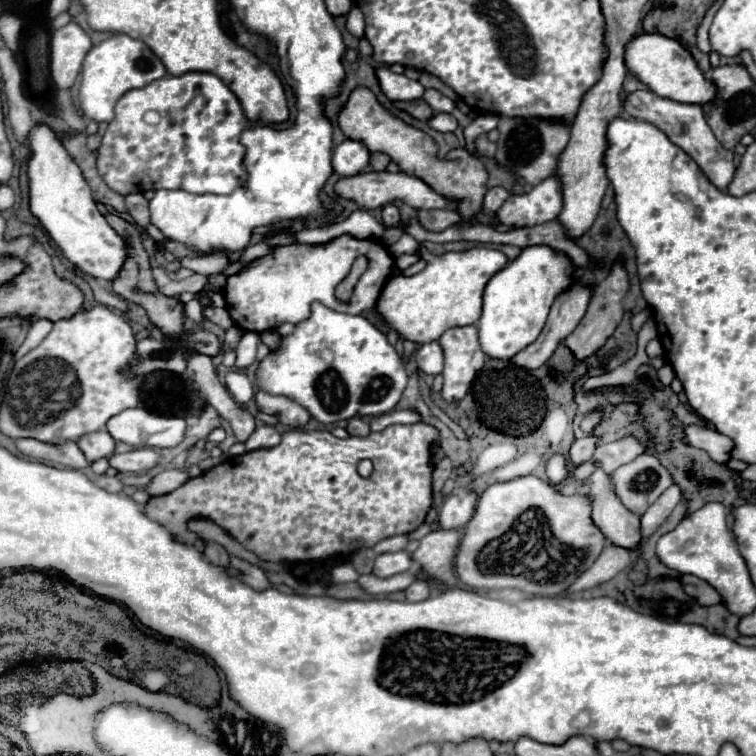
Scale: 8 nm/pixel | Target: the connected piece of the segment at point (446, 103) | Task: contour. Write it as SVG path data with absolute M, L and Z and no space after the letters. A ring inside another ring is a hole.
M425 90L423 100L425 100L435 112L451 112L451 110L455 108L455 102L449 100L447 96L443 96L443 94L437 92L437 90Z

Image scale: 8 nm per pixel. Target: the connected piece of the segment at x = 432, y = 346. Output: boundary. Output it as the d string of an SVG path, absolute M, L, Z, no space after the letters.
M429 342L419 346L417 350L417 368L423 374L439 374L443 370L443 350L439 346L439 342Z

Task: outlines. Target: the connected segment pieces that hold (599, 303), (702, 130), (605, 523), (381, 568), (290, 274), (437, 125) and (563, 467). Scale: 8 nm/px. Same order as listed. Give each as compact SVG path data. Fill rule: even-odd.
M615 264L611 268L611 274L601 284L595 286L595 292L591 296L587 314L583 316L583 320L579 322L579 326L565 338L565 344L567 344L567 348L571 350L571 354L573 354L573 358L577 362L583 362L589 356L593 356L607 342L607 338L615 332L615 328L619 326L619 322L623 320L623 298L625 298L627 290L629 290L627 272L623 270L621 264Z
M639 90L639 92L633 92L625 98L623 102L623 108L625 108L625 114L637 118L637 120L645 120L645 122L651 122L655 124L661 132L667 134L667 138L679 146L683 152L687 152L695 162L697 166L707 174L707 178L711 178L711 182L719 188L719 190L727 190L727 186L731 184L731 178L735 176L735 162L733 162L733 152L731 150L725 150L723 146L719 146L717 138L711 134L711 128L707 124L707 120L703 118L703 108L697 106L697 104L681 104L681 102L675 102L675 100L667 100L667 98L661 98L649 90Z
M597 468L585 486L593 500L593 520L601 532L617 546L637 548L639 546L639 514L629 512L613 492L611 478Z
M399 550L399 552L393 552L393 554L379 554L375 558L373 574L377 578L389 578L389 576L407 572L411 566L413 566L413 560L405 550Z
M341 234L325 244L295 242L285 246L273 246L265 256L247 262L241 272L227 276L223 296L227 312L237 328L263 334L275 330L283 322L303 322L303 318L311 314L313 302L321 302L323 306L345 314L361 314L363 310L369 310L377 304L377 298L393 270L395 256L391 256L387 246L379 238L359 240L351 234ZM357 256L365 256L369 260L369 266L355 284L351 300L339 302L335 298L335 288L349 274Z
M436 113L427 120L429 128L437 132L453 132L457 128L457 120L447 113Z
M559 454L553 456L553 458L549 460L549 464L547 464L547 476L549 476L549 480L557 484L557 482L565 480L567 474L569 474L569 470L567 470L567 464L565 464L563 456L559 456Z

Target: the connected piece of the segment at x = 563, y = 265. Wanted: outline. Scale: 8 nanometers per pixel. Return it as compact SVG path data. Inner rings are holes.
M535 244L525 246L521 254L503 266L485 286L483 314L479 318L479 342L489 358L507 360L519 350L529 346L541 334L549 316L551 302L559 296L559 290L571 282L571 260L549 246ZM569 270L569 272L567 272Z

